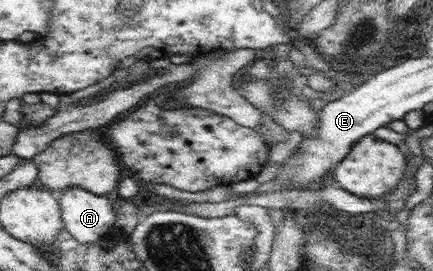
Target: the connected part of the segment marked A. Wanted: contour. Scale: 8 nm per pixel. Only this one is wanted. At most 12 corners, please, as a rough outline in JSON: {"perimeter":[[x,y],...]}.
{"perimeter":[[71,186],[58,198],[63,226],[95,244],[114,228],[105,196]]}

